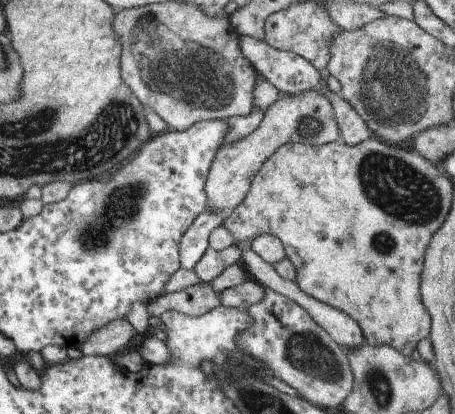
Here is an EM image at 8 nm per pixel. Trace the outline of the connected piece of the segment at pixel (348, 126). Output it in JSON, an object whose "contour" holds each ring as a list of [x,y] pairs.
{"contour":[[[323,78],[319,80],[319,90],[331,102],[331,106],[335,110],[341,142],[354,147],[375,136],[370,126],[366,123],[366,119],[354,109],[354,106],[351,106],[349,102],[344,100],[340,94],[331,93]]]}

